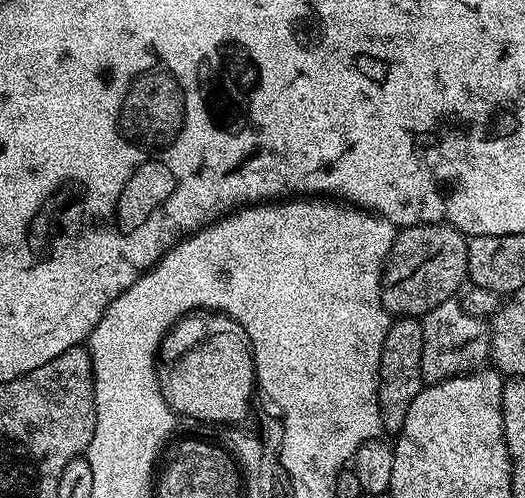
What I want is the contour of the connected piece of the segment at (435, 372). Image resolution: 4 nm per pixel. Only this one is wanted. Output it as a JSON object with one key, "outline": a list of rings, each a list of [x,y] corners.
{"outline":[[[459,300],[438,303],[438,307],[425,313],[422,320],[422,375],[425,382],[444,381],[459,373],[470,373],[489,360],[492,352],[489,322],[483,317],[468,315]]]}

